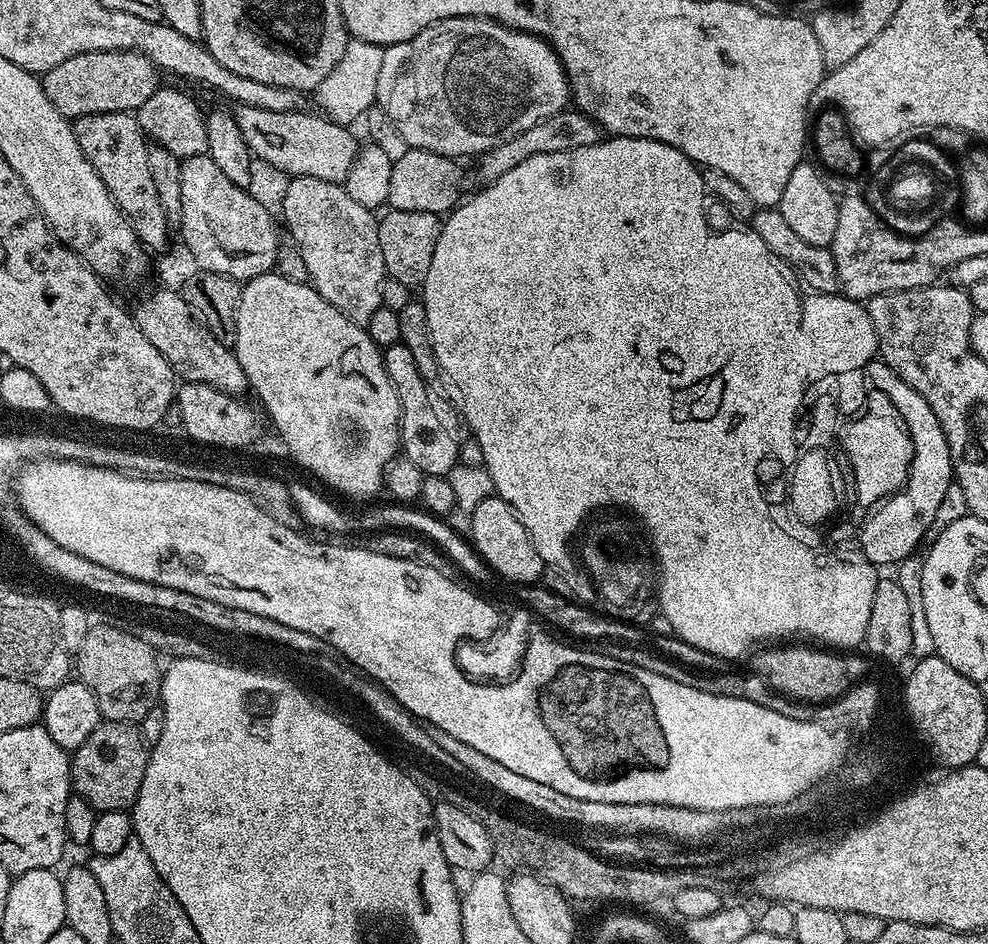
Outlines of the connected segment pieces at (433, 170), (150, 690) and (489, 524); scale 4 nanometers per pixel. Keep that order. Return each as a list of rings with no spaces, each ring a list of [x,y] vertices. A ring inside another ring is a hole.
[[[412,146],[392,161],[390,194],[387,207],[392,210],[418,210],[447,214],[461,203],[464,192],[464,172],[451,156],[434,154],[430,150]]]
[[[97,623],[74,654],[74,672],[80,683],[94,694],[105,721],[128,722],[133,719],[132,712],[143,713],[160,695],[162,664],[156,661],[156,657],[155,648],[140,641],[132,630]]]
[[[492,495],[486,502],[478,502],[478,506],[470,514],[472,520],[471,543],[493,573],[505,576],[521,586],[532,586],[543,572],[546,572],[544,559],[534,550],[534,542],[530,542],[530,534],[522,526],[509,501]]]

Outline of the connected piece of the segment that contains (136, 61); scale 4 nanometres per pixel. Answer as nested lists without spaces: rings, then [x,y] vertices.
[[[135,50],[131,52],[83,52],[74,54],[74,58],[66,58],[66,62],[58,62],[58,66],[43,73],[42,83],[46,98],[50,98],[54,110],[58,110],[63,116],[75,118],[84,116],[88,112],[90,114],[135,113],[136,109],[142,106],[142,102],[146,102],[146,98],[150,98],[150,94],[156,92],[158,87],[156,75],[158,75],[158,69],[152,63],[152,57],[142,52]]]

